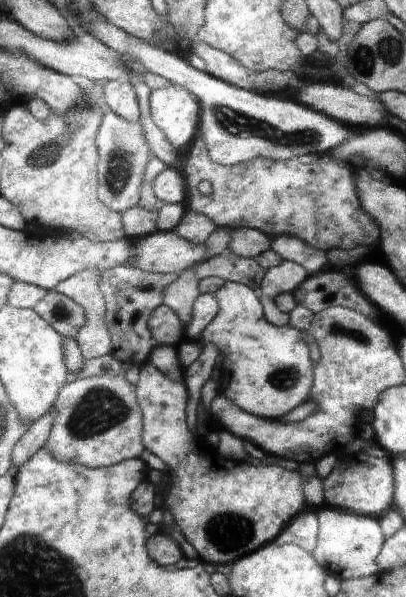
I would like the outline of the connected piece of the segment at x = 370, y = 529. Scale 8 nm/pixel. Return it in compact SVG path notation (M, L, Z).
M328 505L316 511L321 530L318 534L318 546L312 556L318 564L339 581L378 575L378 556L385 546L385 535L378 517L350 513Z

